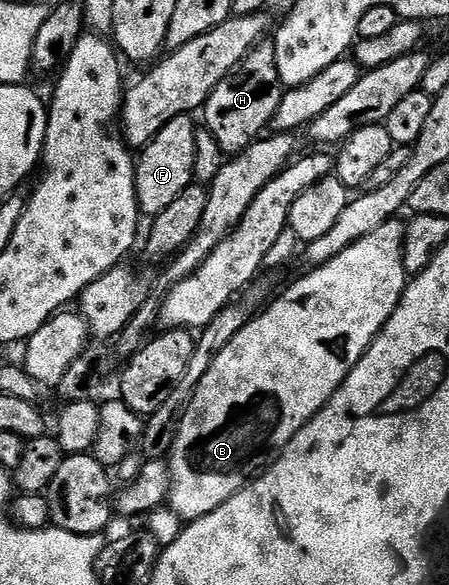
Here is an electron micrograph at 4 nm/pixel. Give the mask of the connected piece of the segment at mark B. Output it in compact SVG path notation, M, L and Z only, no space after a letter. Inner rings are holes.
M397 217L390 218L384 224L380 224L380 228L376 228L376 232L368 232L368 236L364 236L364 240L356 240L356 244L352 244L352 248L344 248L344 252L340 252L340 256L336 256L336 260L328 260L322 266L307 269L308 272L303 278L296 279L278 299L275 297L265 309L250 319L250 323L244 328L240 328L240 332L236 332L236 336L232 336L232 340L228 340L228 344L224 344L224 352L220 352L220 356L216 356L216 360L212 360L212 368L208 368L208 372L204 372L204 380L200 380L192 400L186 406L184 420L180 420L180 432L176 432L176 440L168 455L170 467L168 506L179 515L183 523L194 522L200 516L208 516L208 512L220 508L220 504L224 504L229 498L236 496L254 479L260 477L282 455L282 450L292 440L292 436L296 436L296 432L300 432L300 428L304 428L304 424L308 424L308 420L312 420L312 416L316 416L324 408L324 404L328 404L328 400L338 391L342 381L350 375L352 368L372 345L374 337L384 328L384 324L392 316L392 312L396 312L408 281L402 256L406 222L398 221Z

